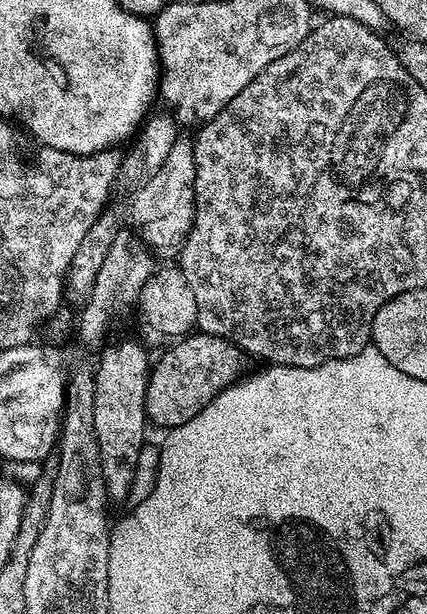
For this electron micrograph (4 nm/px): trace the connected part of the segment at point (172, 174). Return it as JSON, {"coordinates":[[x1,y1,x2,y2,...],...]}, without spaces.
{"coordinates":[[179,137,149,183,128,194,123,198,125,200,108,204,89,227,67,270,64,288,66,300,81,305,90,299,92,287,96,283,97,273,104,264,106,254,117,239,117,234,127,226,136,229,140,238,153,249,169,249,175,246,178,248,195,224,195,183,194,142,190,138]]}

